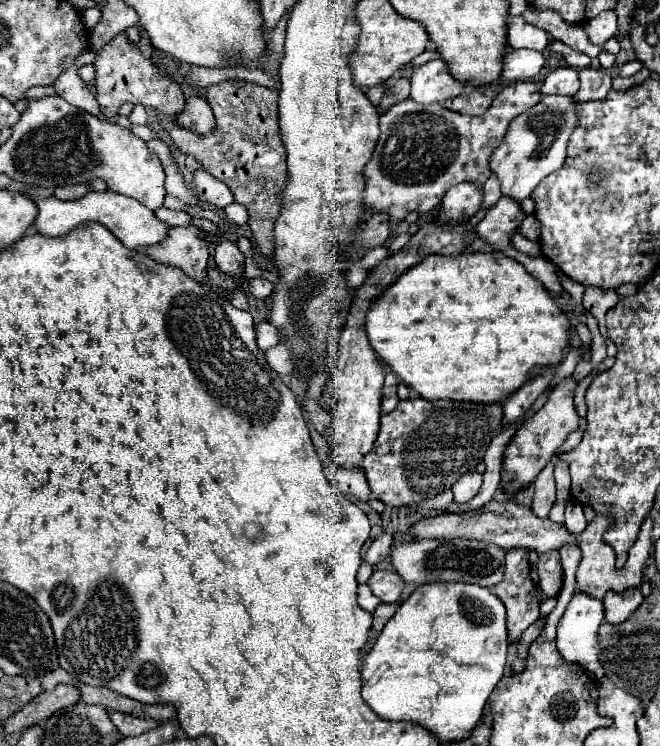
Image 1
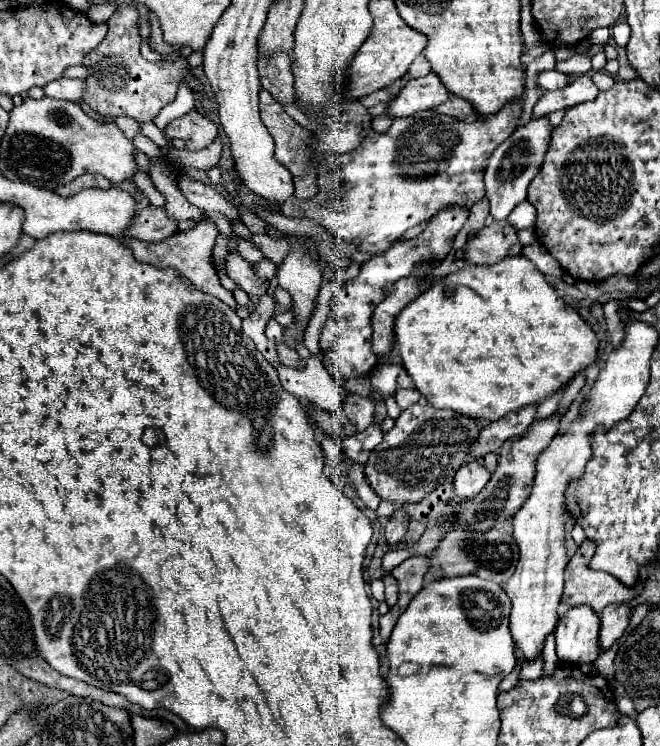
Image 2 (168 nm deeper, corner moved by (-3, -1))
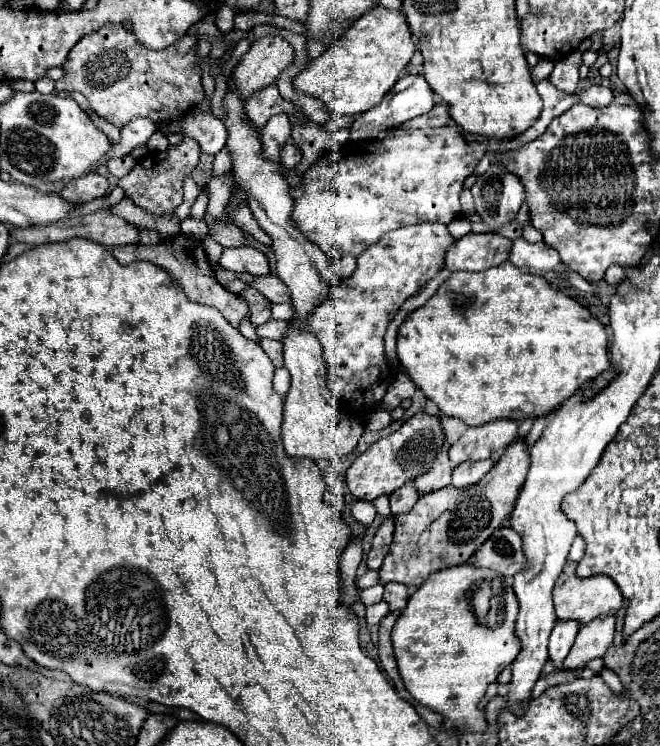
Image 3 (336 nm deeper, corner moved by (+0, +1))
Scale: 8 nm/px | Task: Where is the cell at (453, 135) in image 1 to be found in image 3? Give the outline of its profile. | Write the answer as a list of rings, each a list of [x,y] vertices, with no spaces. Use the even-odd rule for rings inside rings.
[[[452,126],[436,128],[432,130],[432,134],[426,134],[424,130],[414,130],[388,136],[380,142],[364,142],[358,150],[362,152],[360,158],[348,156],[348,160],[342,162],[318,160],[304,172],[302,186],[290,186],[290,196],[294,198],[294,224],[298,224],[302,234],[310,242],[316,242],[316,246],[324,250],[328,258],[340,258],[346,254],[358,256],[368,246],[378,242],[382,234],[402,226],[412,226],[418,222],[450,224],[462,212],[458,196],[464,188],[464,180],[474,172],[486,150],[488,142],[466,142]]]

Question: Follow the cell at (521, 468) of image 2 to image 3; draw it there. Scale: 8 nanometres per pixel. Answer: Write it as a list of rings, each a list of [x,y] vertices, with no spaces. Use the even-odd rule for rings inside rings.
[[[516,440],[506,448],[506,454],[494,464],[490,474],[478,482],[478,486],[466,490],[446,486],[422,494],[408,514],[394,516],[394,542],[378,570],[380,584],[400,582],[408,588],[418,588],[428,574],[470,560],[478,546],[482,546],[482,542],[486,542],[486,538],[490,538],[490,534],[510,516],[518,490],[526,480],[528,464],[530,456],[526,444],[524,440]]]

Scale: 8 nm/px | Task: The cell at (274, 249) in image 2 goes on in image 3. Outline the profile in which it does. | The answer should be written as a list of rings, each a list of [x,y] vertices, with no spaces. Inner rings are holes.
[[[214,222],[210,226],[210,232],[208,232],[218,244],[222,244],[224,248],[236,248],[236,246],[246,246],[246,238],[244,238],[244,232],[234,226],[234,224],[228,224],[228,222]]]

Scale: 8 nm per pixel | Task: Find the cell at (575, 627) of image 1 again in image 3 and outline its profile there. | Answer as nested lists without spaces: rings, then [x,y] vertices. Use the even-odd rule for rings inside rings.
[[[556,622],[552,634],[550,634],[550,644],[548,644],[548,652],[550,652],[550,660],[554,664],[554,668],[562,668],[564,658],[568,656],[574,638],[578,634],[580,624],[578,622]]]

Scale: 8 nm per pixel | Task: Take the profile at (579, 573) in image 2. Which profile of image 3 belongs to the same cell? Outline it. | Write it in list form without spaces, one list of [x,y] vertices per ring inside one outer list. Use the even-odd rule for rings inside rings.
[[[568,562],[564,566],[564,572],[556,580],[556,586],[552,590],[554,596],[554,610],[556,618],[566,622],[566,620],[576,620],[578,624],[588,624],[590,620],[616,612],[618,608],[624,606],[624,596],[620,594],[618,586],[614,586],[612,578],[608,576],[590,576],[590,578],[578,578],[576,576],[576,564]]]

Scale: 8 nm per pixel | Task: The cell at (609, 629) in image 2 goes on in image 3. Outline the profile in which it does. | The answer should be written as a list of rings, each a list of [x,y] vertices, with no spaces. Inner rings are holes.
[[[604,614],[598,616],[596,620],[580,626],[576,642],[570,650],[570,654],[564,660],[564,670],[578,670],[584,668],[590,660],[594,658],[602,658],[604,652],[608,650],[608,646],[612,644],[612,636],[614,636],[614,616],[612,614]]]

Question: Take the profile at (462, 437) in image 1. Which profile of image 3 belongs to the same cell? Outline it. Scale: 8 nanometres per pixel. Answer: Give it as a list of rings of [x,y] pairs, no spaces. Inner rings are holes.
[[[416,414],[404,422],[394,434],[384,436],[380,442],[372,444],[362,456],[358,456],[346,472],[346,484],[354,498],[374,502],[382,494],[392,494],[402,484],[416,480],[430,466],[444,442],[444,432],[440,420],[430,414]]]

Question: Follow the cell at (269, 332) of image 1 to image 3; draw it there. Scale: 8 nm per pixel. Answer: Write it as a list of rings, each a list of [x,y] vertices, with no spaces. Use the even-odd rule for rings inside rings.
[[[268,320],[266,324],[256,326],[256,334],[260,338],[270,338],[270,340],[282,342],[282,338],[286,334],[286,326],[288,326],[288,322],[284,322],[284,320]]]

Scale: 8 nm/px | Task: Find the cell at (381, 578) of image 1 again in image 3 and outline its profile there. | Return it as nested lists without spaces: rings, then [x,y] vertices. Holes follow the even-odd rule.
[[[390,582],[390,584],[384,586],[384,600],[388,602],[390,610],[404,610],[404,606],[408,602],[408,596],[410,596],[410,592],[404,584]]]

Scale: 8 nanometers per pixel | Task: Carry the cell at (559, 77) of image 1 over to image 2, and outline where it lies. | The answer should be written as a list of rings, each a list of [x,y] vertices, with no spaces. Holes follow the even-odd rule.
[[[579,76],[575,80],[571,80],[567,86],[553,90],[553,92],[545,92],[539,102],[533,108],[533,116],[543,116],[561,108],[571,108],[575,104],[587,102],[587,100],[595,100],[597,96],[597,86],[591,82],[589,76]]]

